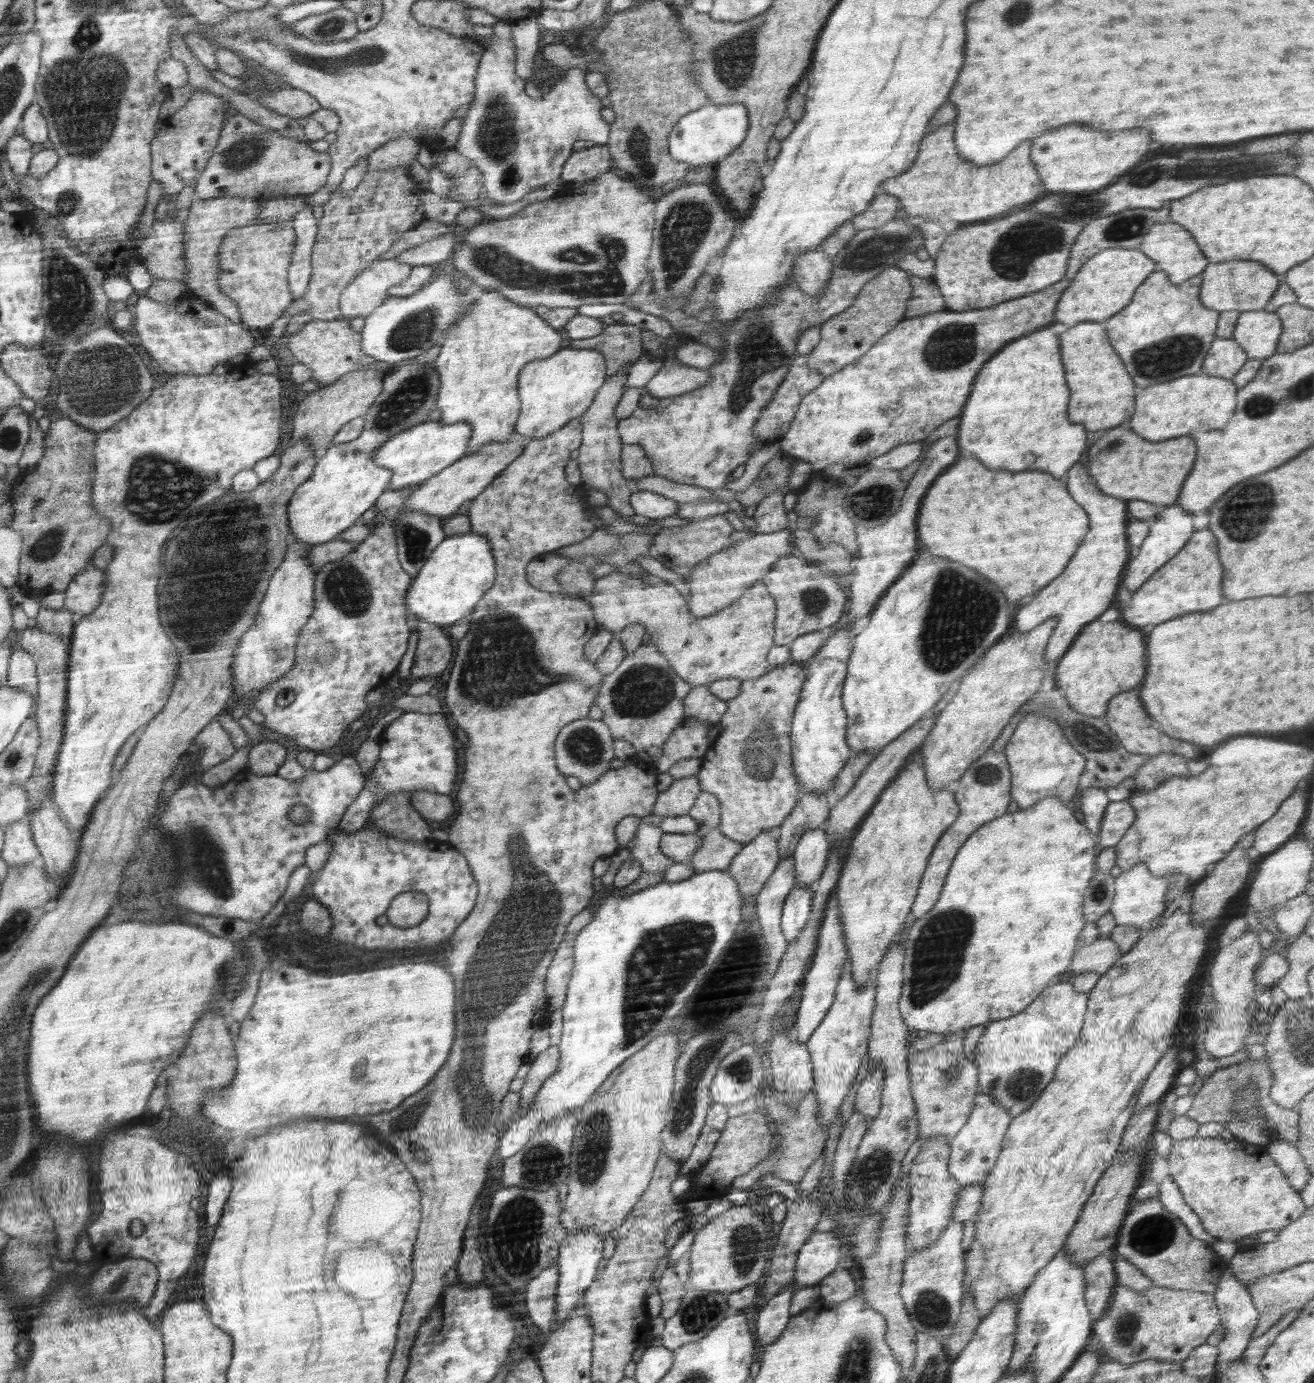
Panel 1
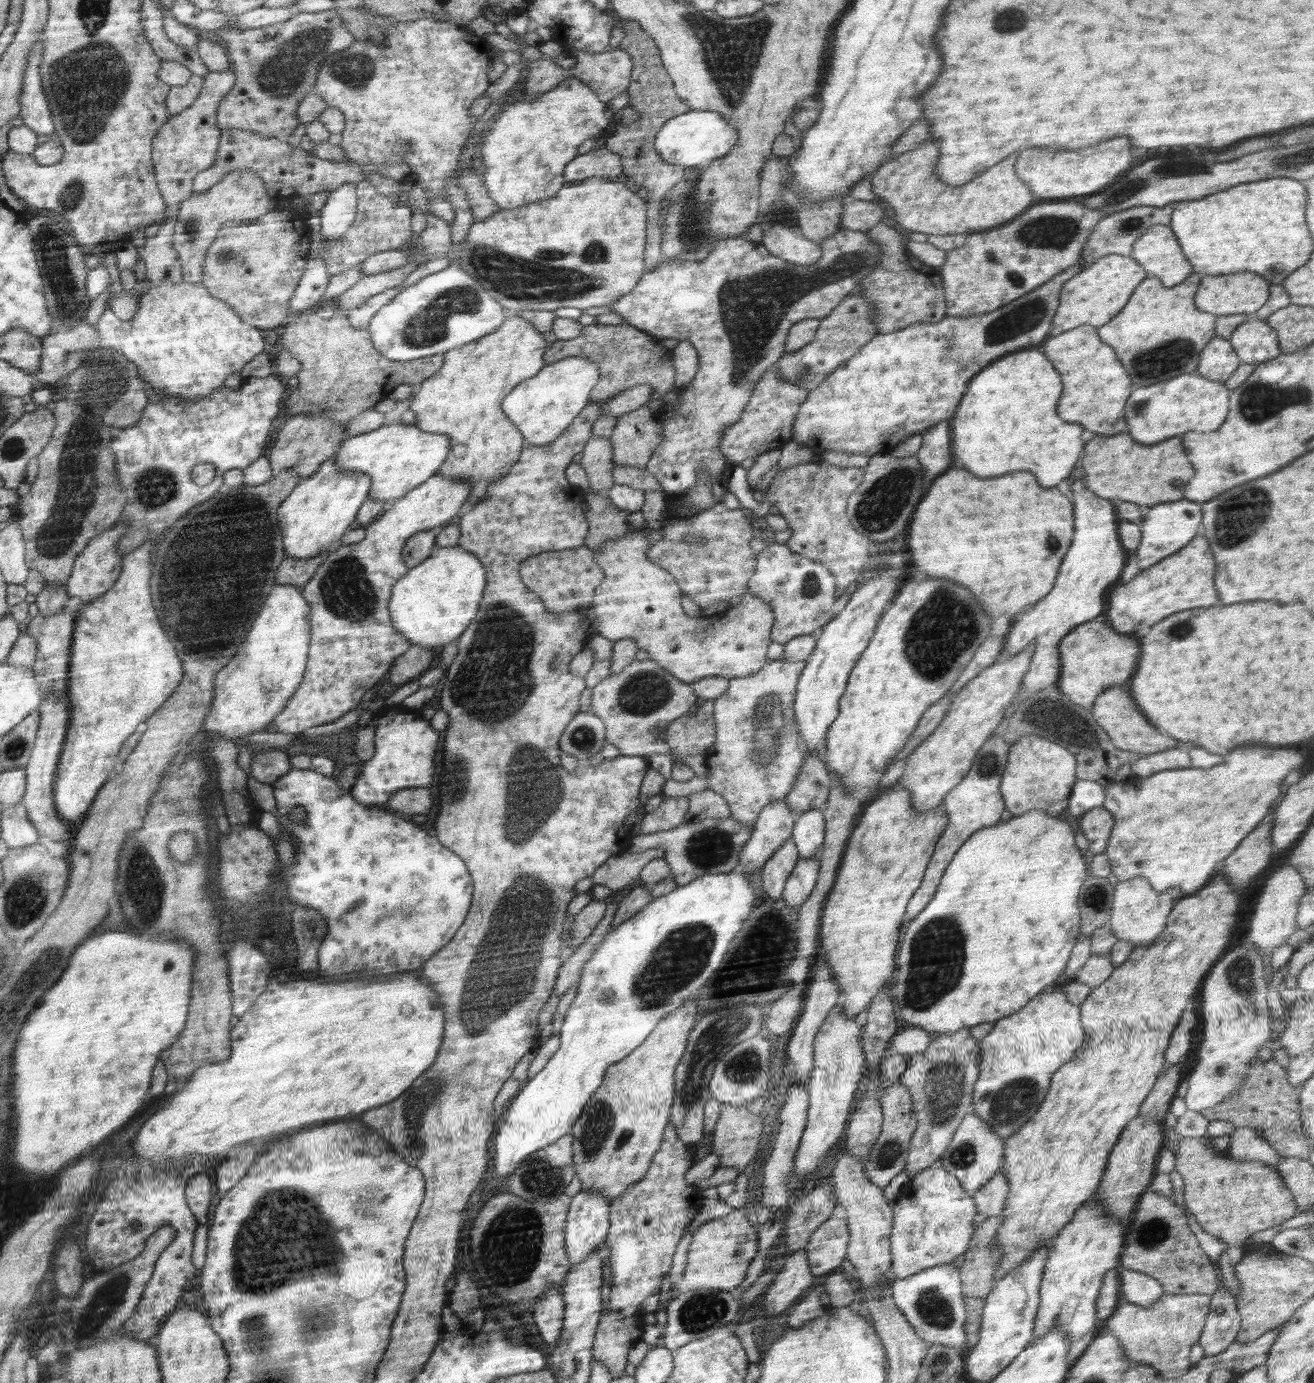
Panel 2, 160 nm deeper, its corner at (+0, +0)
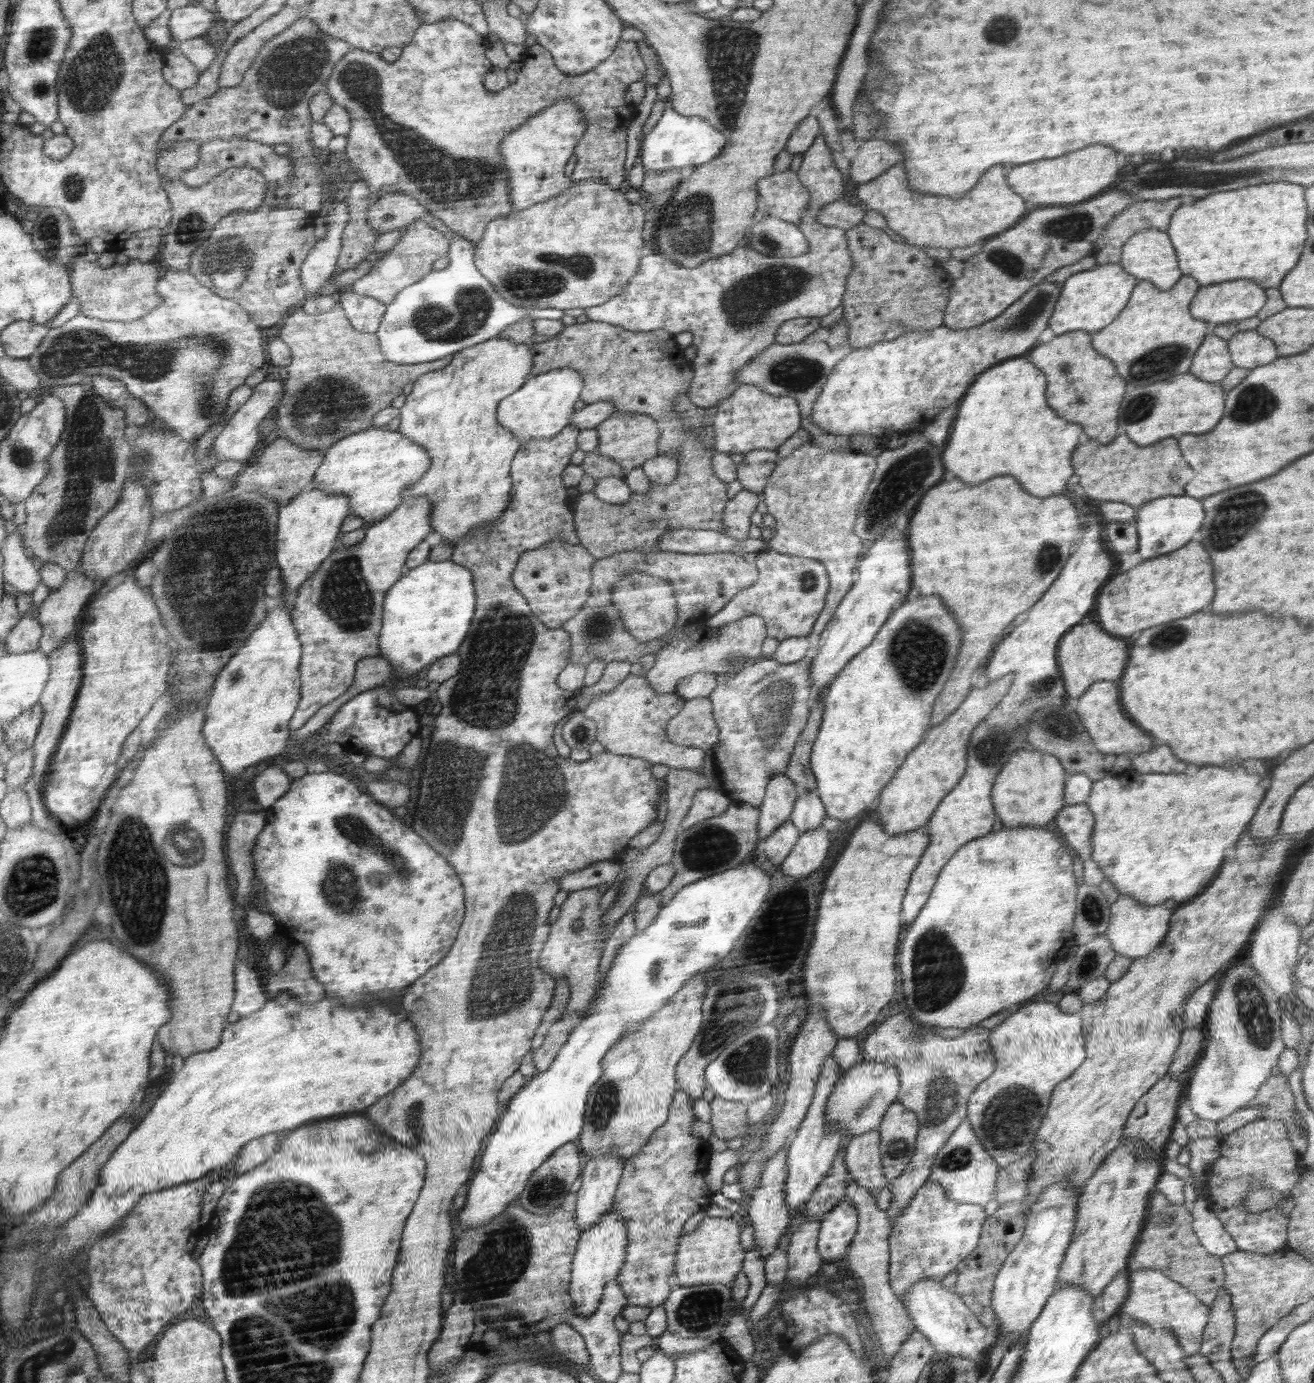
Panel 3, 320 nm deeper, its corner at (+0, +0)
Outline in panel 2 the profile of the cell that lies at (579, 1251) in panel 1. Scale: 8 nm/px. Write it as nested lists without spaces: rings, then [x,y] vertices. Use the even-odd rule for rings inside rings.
[[[579,1191],[571,1198],[566,1226],[570,1271],[605,1244],[611,1227],[608,1202],[603,1194],[590,1191]]]

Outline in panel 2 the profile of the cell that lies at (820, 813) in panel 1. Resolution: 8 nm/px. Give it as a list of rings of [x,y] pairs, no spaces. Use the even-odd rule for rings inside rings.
[[[816,752],[807,756],[804,768],[800,768],[800,780],[795,780],[796,788],[785,800],[797,818],[806,809],[823,809],[829,798],[831,776],[823,758]]]

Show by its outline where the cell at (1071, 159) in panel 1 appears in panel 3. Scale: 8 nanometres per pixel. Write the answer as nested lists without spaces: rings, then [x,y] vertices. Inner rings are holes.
[[[1088,146],[1078,152],[1070,152],[1052,160],[1037,160],[1020,166],[1010,166],[1007,185],[1025,200],[1026,210],[1036,210],[1040,206],[1062,206],[1078,204],[1092,198],[1096,192],[1108,188],[1124,164],[1124,154],[1118,154],[1110,146]]]

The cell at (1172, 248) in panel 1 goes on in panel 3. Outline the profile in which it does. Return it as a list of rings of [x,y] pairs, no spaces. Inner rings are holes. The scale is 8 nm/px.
[[[1157,228],[1144,229],[1131,236],[1124,244],[1122,260],[1118,264],[1128,275],[1136,277],[1139,282],[1150,281],[1154,287],[1162,291],[1173,288],[1183,276],[1178,267],[1178,256],[1168,233]]]

